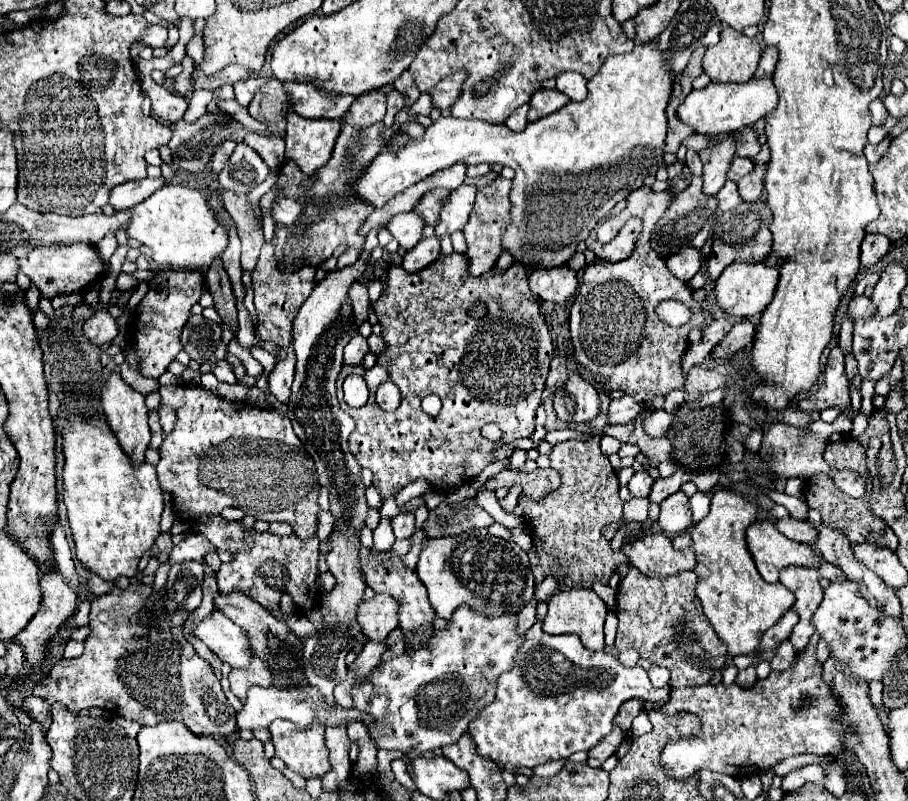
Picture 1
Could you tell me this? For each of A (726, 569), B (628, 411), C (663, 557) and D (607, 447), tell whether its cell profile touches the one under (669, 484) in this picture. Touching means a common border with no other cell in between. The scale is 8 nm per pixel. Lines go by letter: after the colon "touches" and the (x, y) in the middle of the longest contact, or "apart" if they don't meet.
A: apart
B: apart
C: apart
D: apart

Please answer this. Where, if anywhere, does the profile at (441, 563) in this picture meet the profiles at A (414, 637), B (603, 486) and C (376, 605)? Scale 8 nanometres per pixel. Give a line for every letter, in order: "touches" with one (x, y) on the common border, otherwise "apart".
A: touches (426, 593)
B: touches (531, 569)
C: apart

